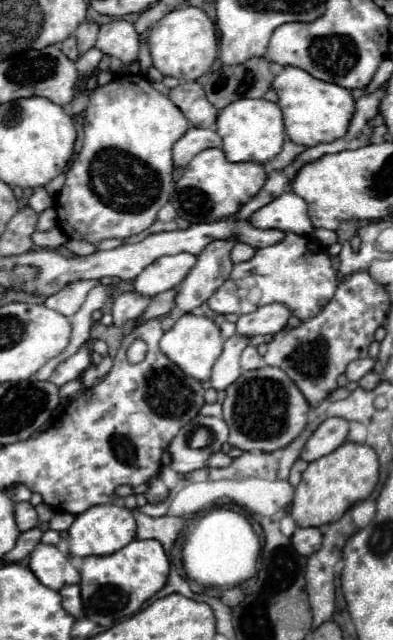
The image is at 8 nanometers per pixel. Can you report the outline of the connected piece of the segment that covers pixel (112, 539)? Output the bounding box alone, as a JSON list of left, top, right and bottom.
[68,503,136,557]

